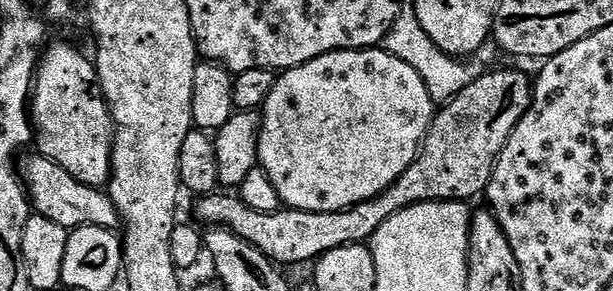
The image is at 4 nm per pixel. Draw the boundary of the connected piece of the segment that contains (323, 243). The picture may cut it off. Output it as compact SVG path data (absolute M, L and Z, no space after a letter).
M503 68L500 72L483 72L476 76L471 84L465 86L450 101L444 103L435 113L435 121L419 147L419 153L414 162L379 196L373 197L360 204L355 204L345 210L333 210L332 212L306 212L296 208L287 208L278 212L262 212L253 210L237 194L228 194L223 190L216 190L210 196L200 196L194 201L194 219L203 226L214 226L217 228L228 228L233 234L245 242L249 242L261 254L265 254L276 265L283 264L307 264L324 256L329 250L337 250L341 246L353 246L354 244L367 244L401 210L405 210L414 204L428 204L429 202L441 202L442 200L458 200L460 202L471 202L474 196L482 197L487 191L491 175L495 169L497 158L501 150L509 142L509 134L521 122L521 118L529 110L531 105L531 93L533 91L533 80L529 75L518 72L515 68Z

